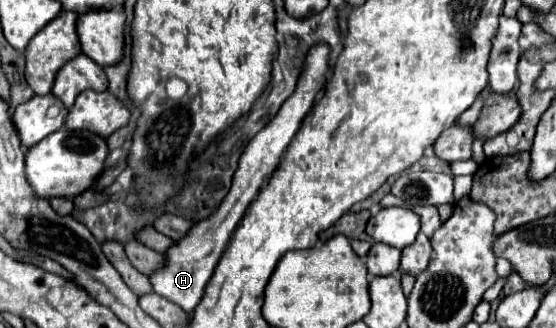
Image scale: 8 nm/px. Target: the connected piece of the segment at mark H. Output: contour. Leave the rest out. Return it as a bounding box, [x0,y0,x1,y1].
[150,42,330,312]

